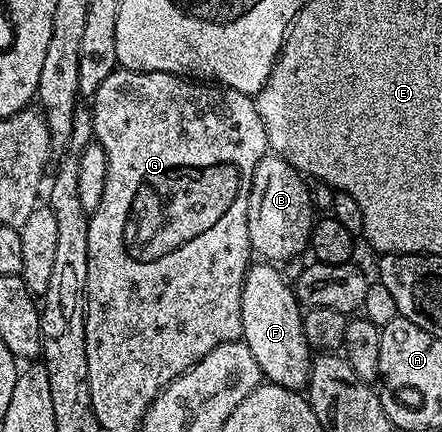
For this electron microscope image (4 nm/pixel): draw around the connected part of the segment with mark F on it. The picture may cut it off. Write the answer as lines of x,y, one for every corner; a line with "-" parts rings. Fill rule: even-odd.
273,263
250,264
243,283
241,340
247,347
251,347
251,355
255,355
255,363
259,363
261,376
266,382
281,385
284,389
301,391
308,386
309,366
311,364
311,350
303,335
303,306
297,299
294,286
290,282
288,285
284,275
277,269
280,268

